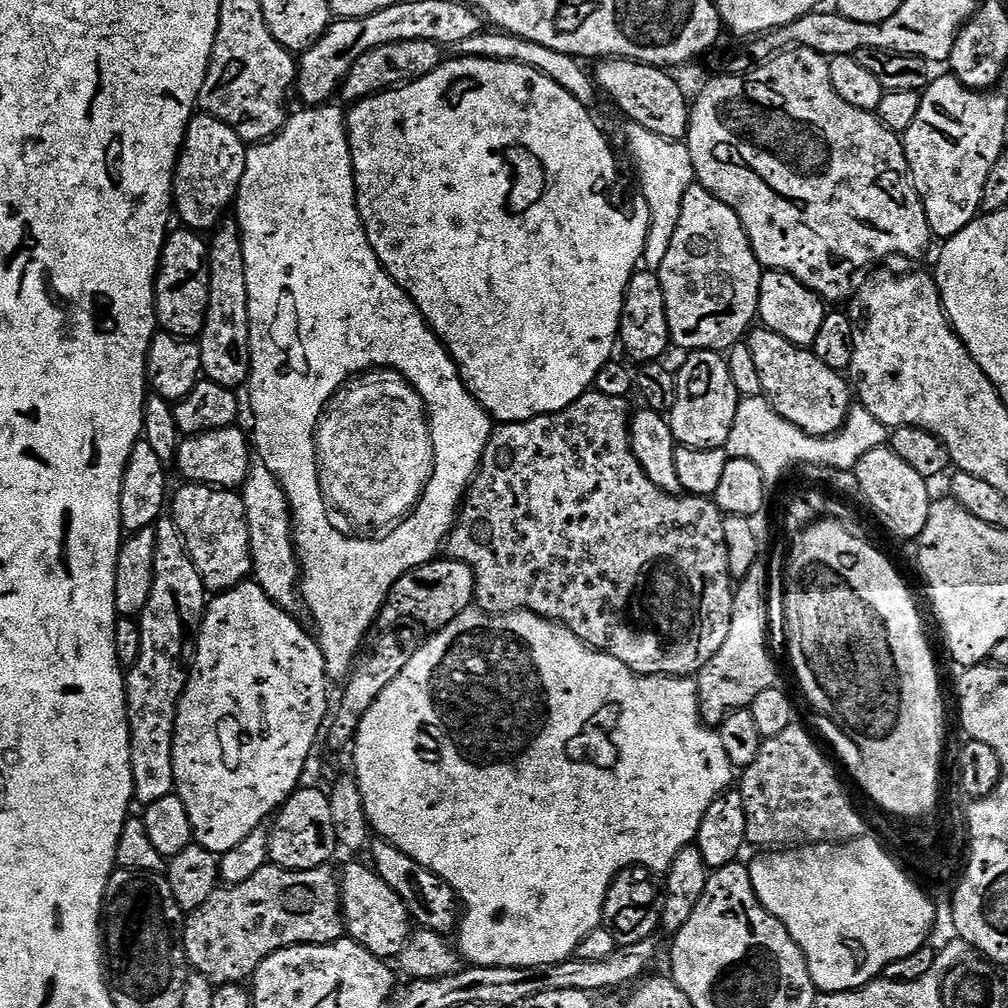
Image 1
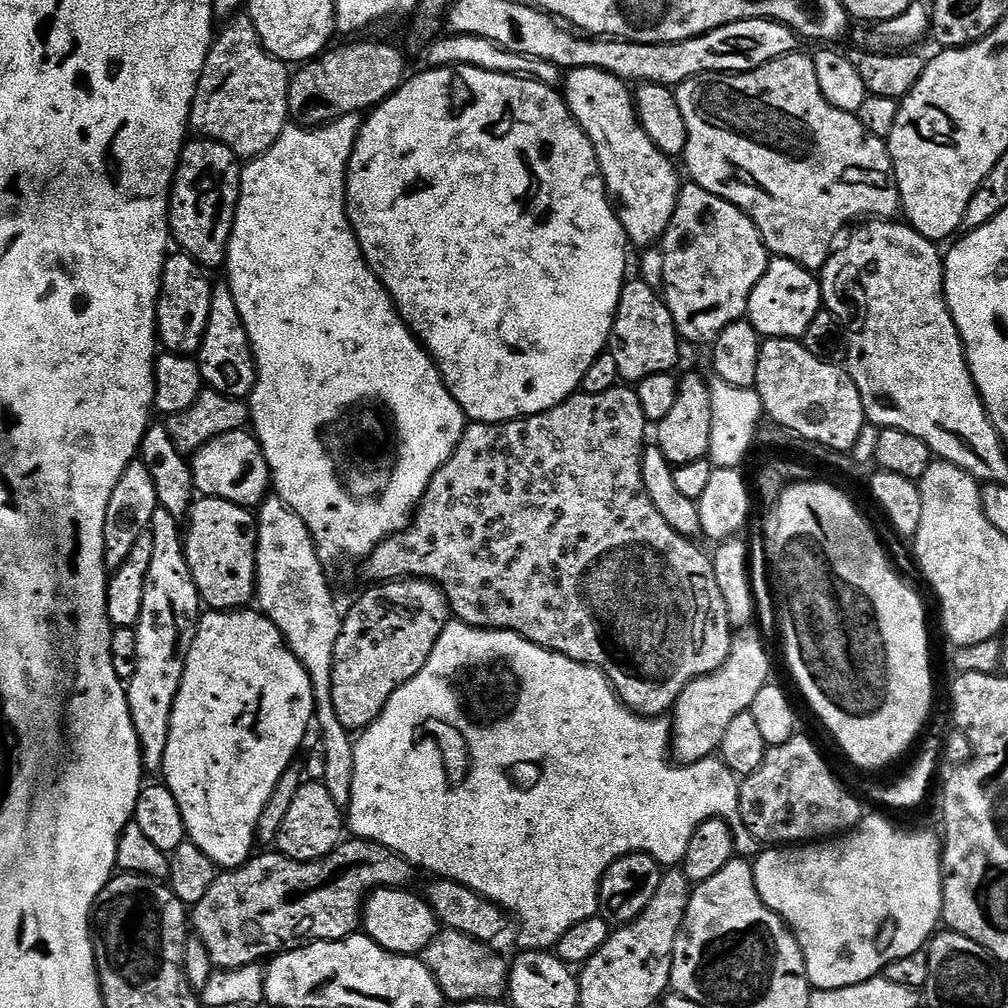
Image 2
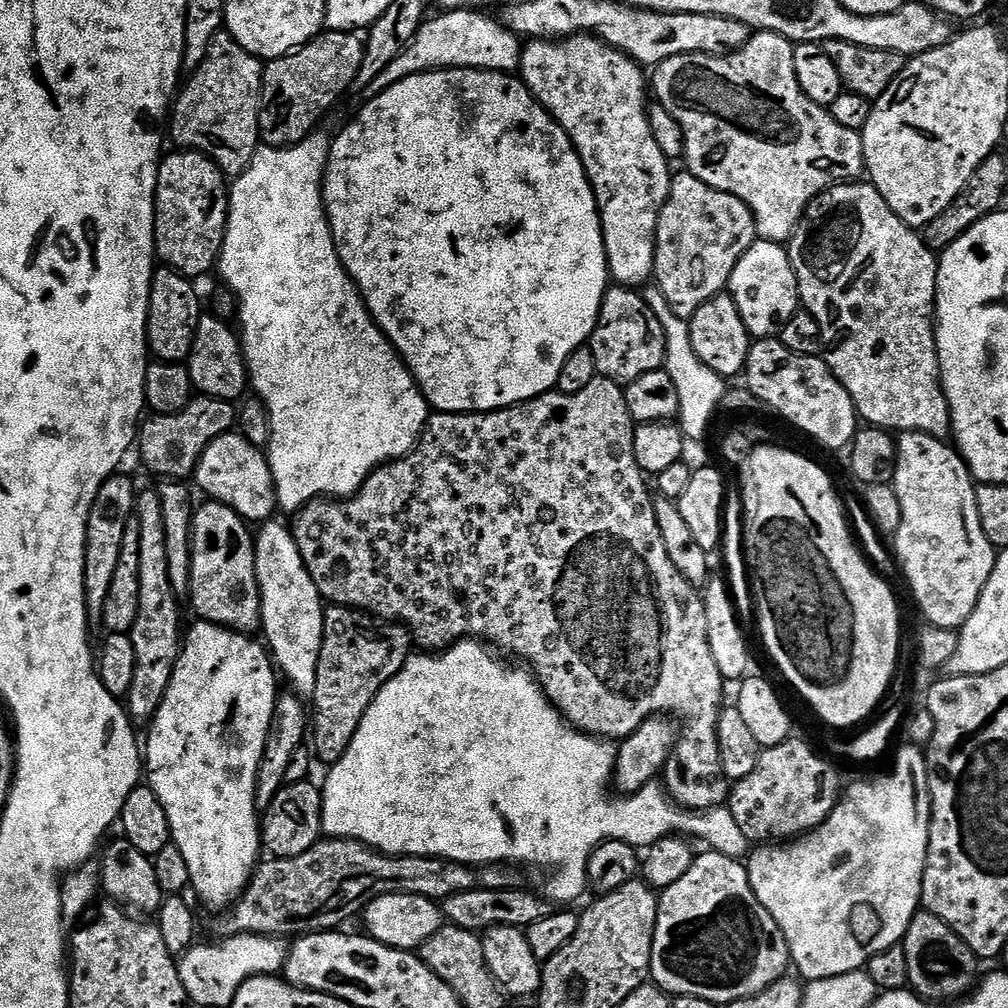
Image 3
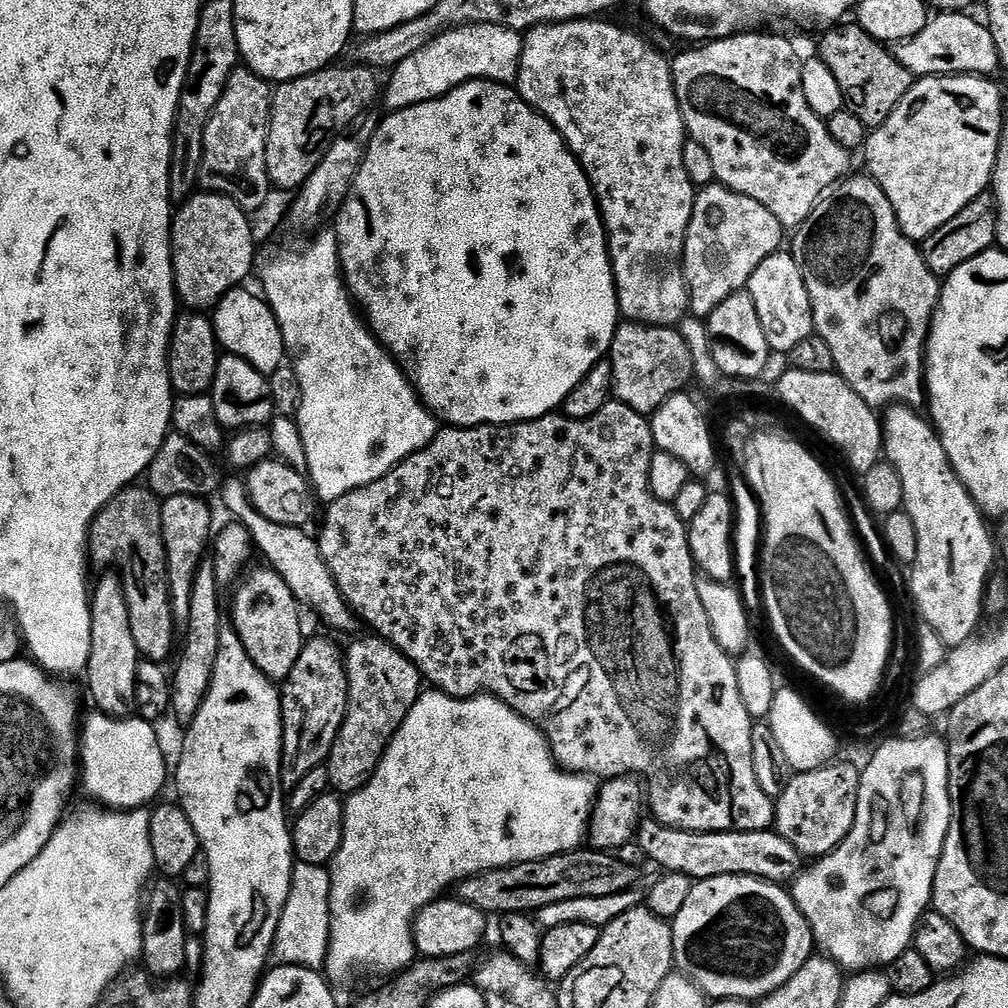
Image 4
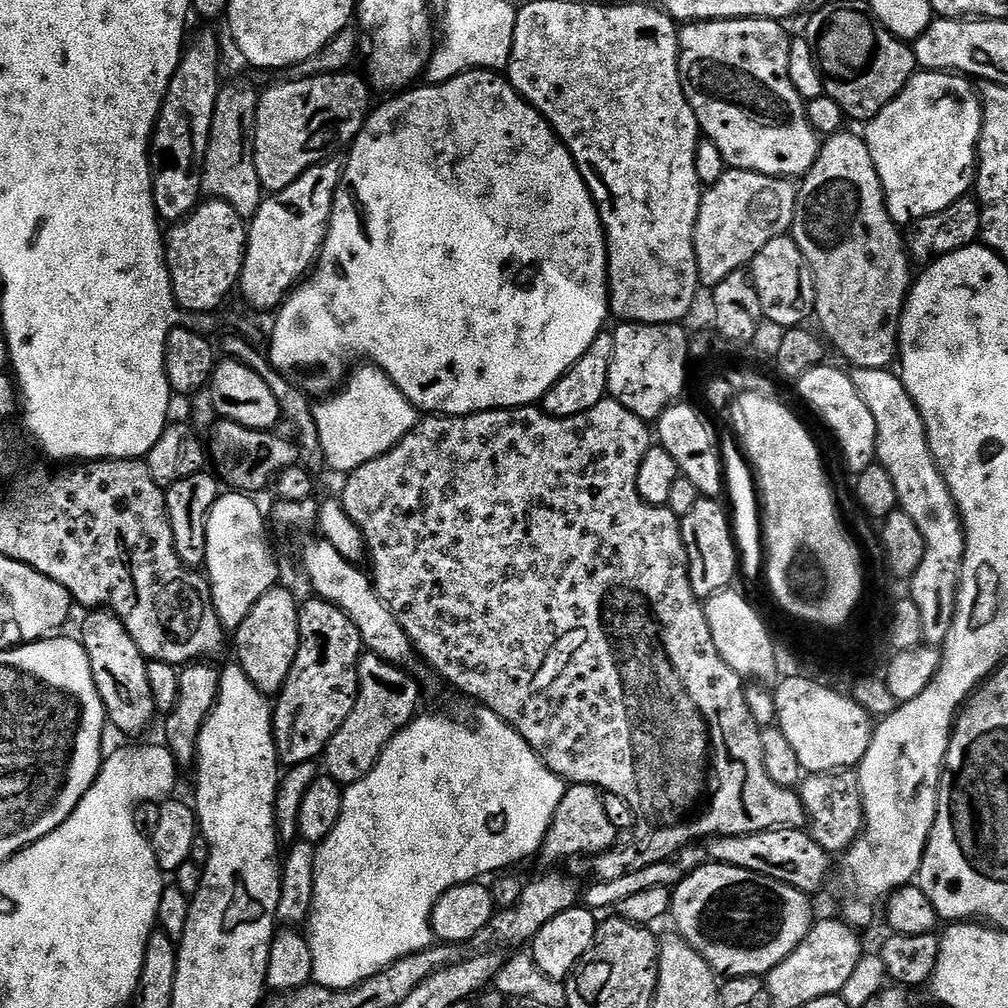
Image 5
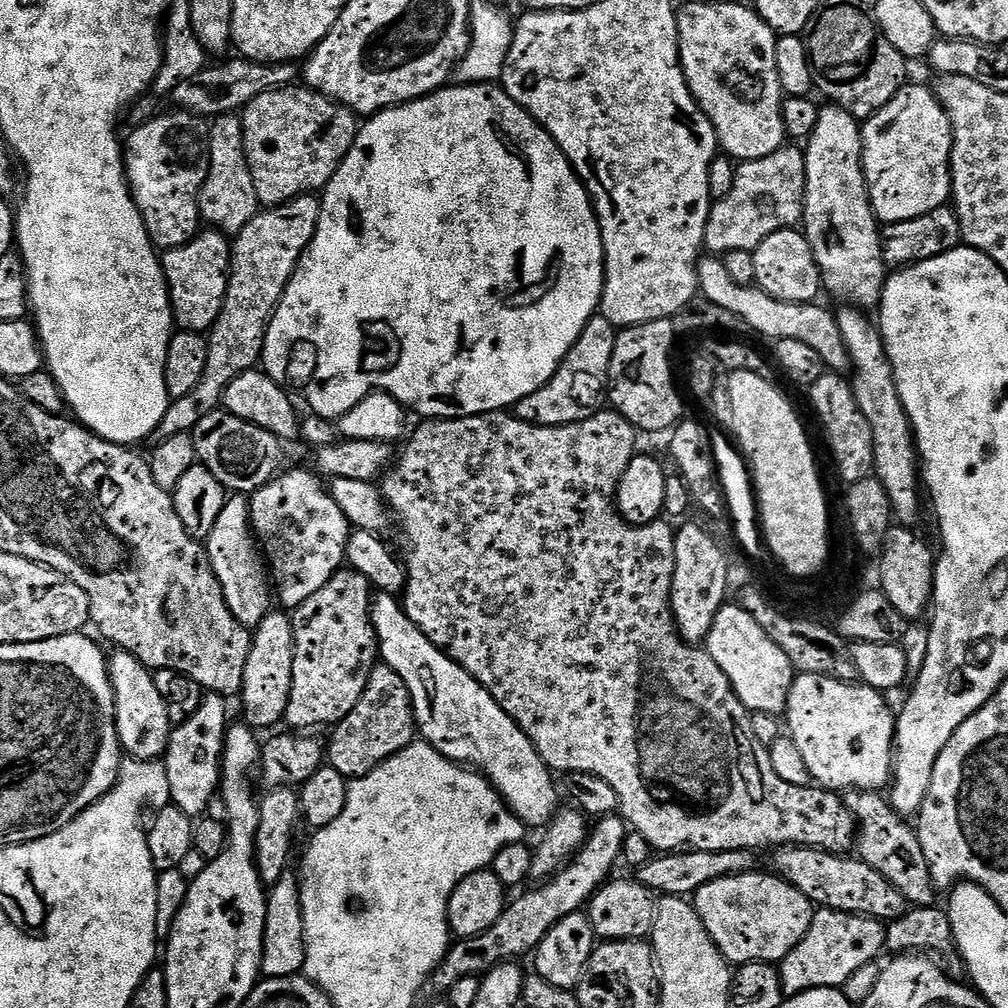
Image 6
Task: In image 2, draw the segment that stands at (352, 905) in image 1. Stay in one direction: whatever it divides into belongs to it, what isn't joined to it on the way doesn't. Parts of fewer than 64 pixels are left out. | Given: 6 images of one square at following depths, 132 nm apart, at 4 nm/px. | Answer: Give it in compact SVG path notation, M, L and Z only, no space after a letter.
M378 888L368 897L363 905L363 931L378 946L388 952L397 952L400 956L415 956L442 931L442 925L437 920L434 910L429 906L423 895L415 896L412 890L402 888Z

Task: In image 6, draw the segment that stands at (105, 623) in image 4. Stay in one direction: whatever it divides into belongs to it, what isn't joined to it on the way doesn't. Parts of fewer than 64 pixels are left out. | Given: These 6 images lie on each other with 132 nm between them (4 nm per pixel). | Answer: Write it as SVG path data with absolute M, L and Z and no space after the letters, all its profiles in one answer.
M113 651L107 657L108 677L114 692L114 718L120 747L133 760L160 760L170 742L173 722L166 714L166 702L154 686L153 669L128 652Z

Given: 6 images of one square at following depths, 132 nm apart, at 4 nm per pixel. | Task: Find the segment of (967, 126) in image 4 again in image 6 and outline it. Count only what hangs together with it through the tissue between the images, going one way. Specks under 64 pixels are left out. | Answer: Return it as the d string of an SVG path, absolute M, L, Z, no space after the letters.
M905 83L898 94L886 106L879 108L874 115L868 117L862 124L864 137L864 177L868 183L868 197L872 203L872 209L877 221L881 225L893 224L894 222L906 222L910 218L918 218L922 214L930 214L930 210L938 210L945 207L950 200L950 169L948 158L952 151L952 125L948 123L948 115L944 113L944 107L940 105L940 99L936 97L931 87L923 88L920 84Z

